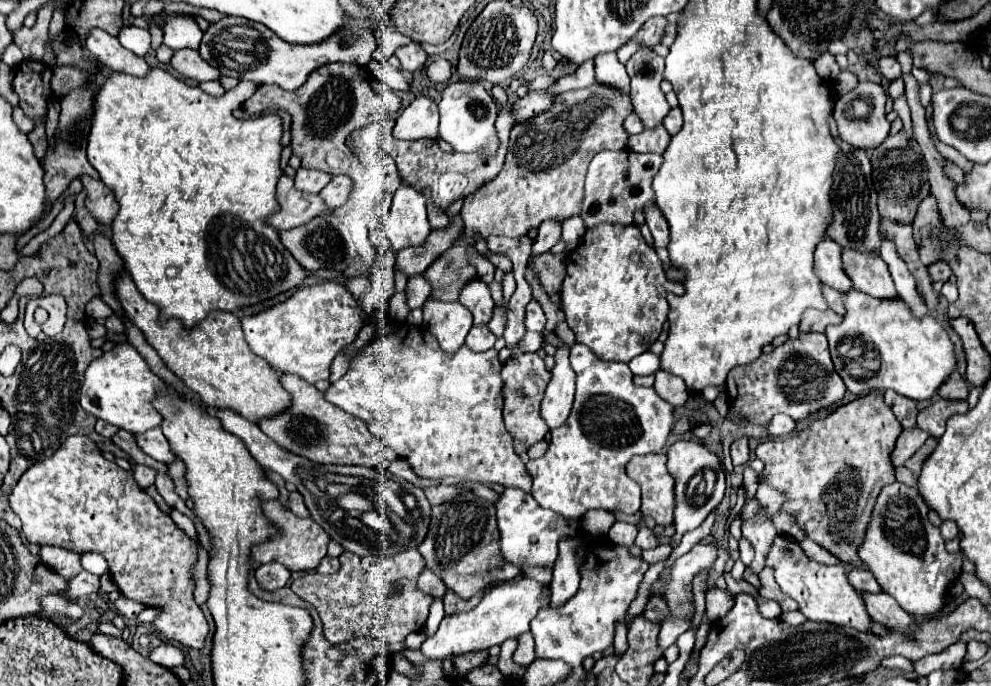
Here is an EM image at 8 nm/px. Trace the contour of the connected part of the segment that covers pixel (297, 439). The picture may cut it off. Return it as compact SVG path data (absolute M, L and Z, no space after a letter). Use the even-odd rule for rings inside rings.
M282 374L280 380L282 386L292 394L292 406L284 414L278 414L278 418L266 418L262 424L258 424L266 436L270 436L278 446L318 464L354 464L370 468L382 466L384 442L372 436L362 420L330 404L322 392L318 392L312 384L298 380L296 376Z

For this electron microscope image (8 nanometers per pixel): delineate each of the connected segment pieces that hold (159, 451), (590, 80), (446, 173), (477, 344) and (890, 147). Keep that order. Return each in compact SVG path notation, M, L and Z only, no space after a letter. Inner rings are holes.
M152 428L148 432L142 432L142 434L136 434L136 444L148 454L152 456L154 460L158 462L172 462L174 460L174 454L170 450L170 444L166 440L166 436L162 434L160 428Z
M586 60L574 74L558 78L558 82L550 88L550 92L560 94L566 90L574 90L574 88L586 88L590 84L594 84L594 62Z
M506 104L506 106L500 108L500 114L496 118L496 134L498 134L500 146L498 146L494 156L482 156L482 152L474 152L474 154L452 152L452 154L448 154L448 152L442 152L438 142L430 140L430 138L412 140L412 142L396 140L392 136L392 130L390 130L392 124L388 124L388 128L384 132L382 148L396 160L402 180L408 180L414 188L430 188L434 204L440 206L440 208L448 208L454 200L466 198L468 194L482 188L486 182L490 182L502 170L506 148L508 148L508 134L512 130L512 122L514 122L514 116L510 114L510 104Z
M474 326L466 336L466 346L470 350L488 350L496 342L496 336L488 330L488 326Z
M900 96L894 100L894 110L902 118L904 128L900 134L888 136L888 140L872 152L872 158L870 158L872 180L878 192L880 216L886 220L894 220L898 224L912 224L918 204L926 196L930 196L930 182L928 182L928 170L920 152L920 146L912 136L912 120L910 120L910 108L906 104L906 96Z

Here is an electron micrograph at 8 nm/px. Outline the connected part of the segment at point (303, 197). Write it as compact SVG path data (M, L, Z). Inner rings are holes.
M282 176L282 180L278 182L278 202L282 204L282 210L270 218L270 224L274 224L274 228L278 230L292 230L304 226L306 222L328 210L320 194L296 190L294 178L290 176Z

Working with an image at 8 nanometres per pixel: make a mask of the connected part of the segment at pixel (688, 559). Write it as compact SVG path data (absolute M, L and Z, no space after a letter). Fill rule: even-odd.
M696 544L688 554L684 554L682 558L676 560L676 564L670 570L666 588L662 586L662 582L654 582L652 594L654 596L658 594L668 602L670 616L688 620L688 612L692 608L692 602L690 602L690 598L692 598L692 578L700 570L710 570L712 568L712 564L716 560L716 552L718 550L714 546Z

